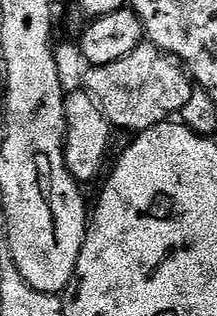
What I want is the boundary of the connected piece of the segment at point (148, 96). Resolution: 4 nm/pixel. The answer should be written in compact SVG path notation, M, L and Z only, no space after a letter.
M141 44L133 48L129 56L121 56L121 60L113 60L113 64L91 66L88 71L82 89L91 95L116 131L142 132L174 119L185 104L189 104L193 89L192 79L183 63L150 44Z

